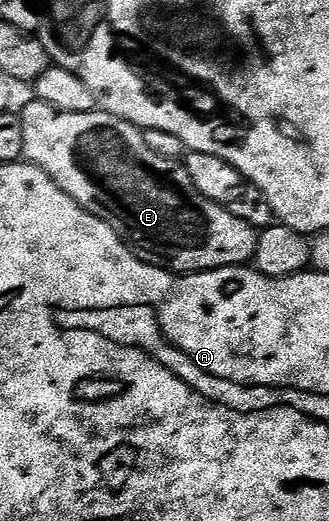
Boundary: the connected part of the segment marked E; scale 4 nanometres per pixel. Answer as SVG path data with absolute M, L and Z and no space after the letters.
M31 101L31 104L24 111L21 111L21 118L25 129L23 154L26 162L32 163L34 167L41 168L63 192L69 197L73 197L73 201L77 201L77 205L81 205L89 213L96 215L97 218L104 219L140 259L144 259L145 262L151 263L155 267L161 267L165 271L176 273L198 273L200 271L216 271L222 267L241 267L250 264L254 260L257 241L259 240L255 228L250 227L245 221L241 221L241 217L233 217L233 213L229 213L224 204L209 201L209 197L205 197L197 189L193 177L189 177L186 166L180 160L166 159L157 153L153 153L153 149L149 149L149 145L145 145L143 131L129 121L125 121L116 115L110 115L109 112L102 109L96 109L89 113L65 113L53 109L53 105L38 101Z

